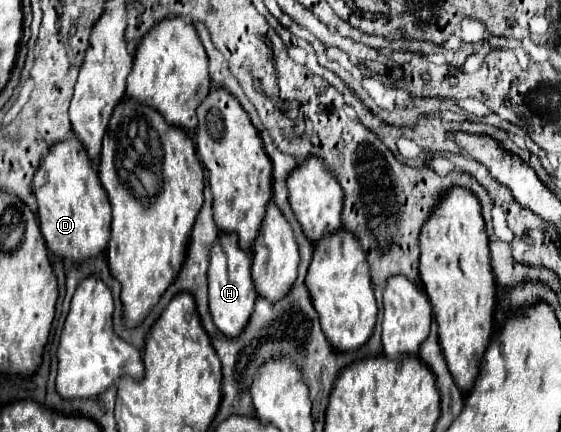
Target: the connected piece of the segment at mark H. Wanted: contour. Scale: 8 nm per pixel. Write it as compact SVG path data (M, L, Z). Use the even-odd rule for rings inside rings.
M225 233L225 245L219 245L219 241L215 241L209 247L209 273L207 273L209 311L213 317L213 323L227 337L237 337L245 329L249 315L253 313L257 291L253 289L249 265L251 265L251 255L239 247L235 235Z

